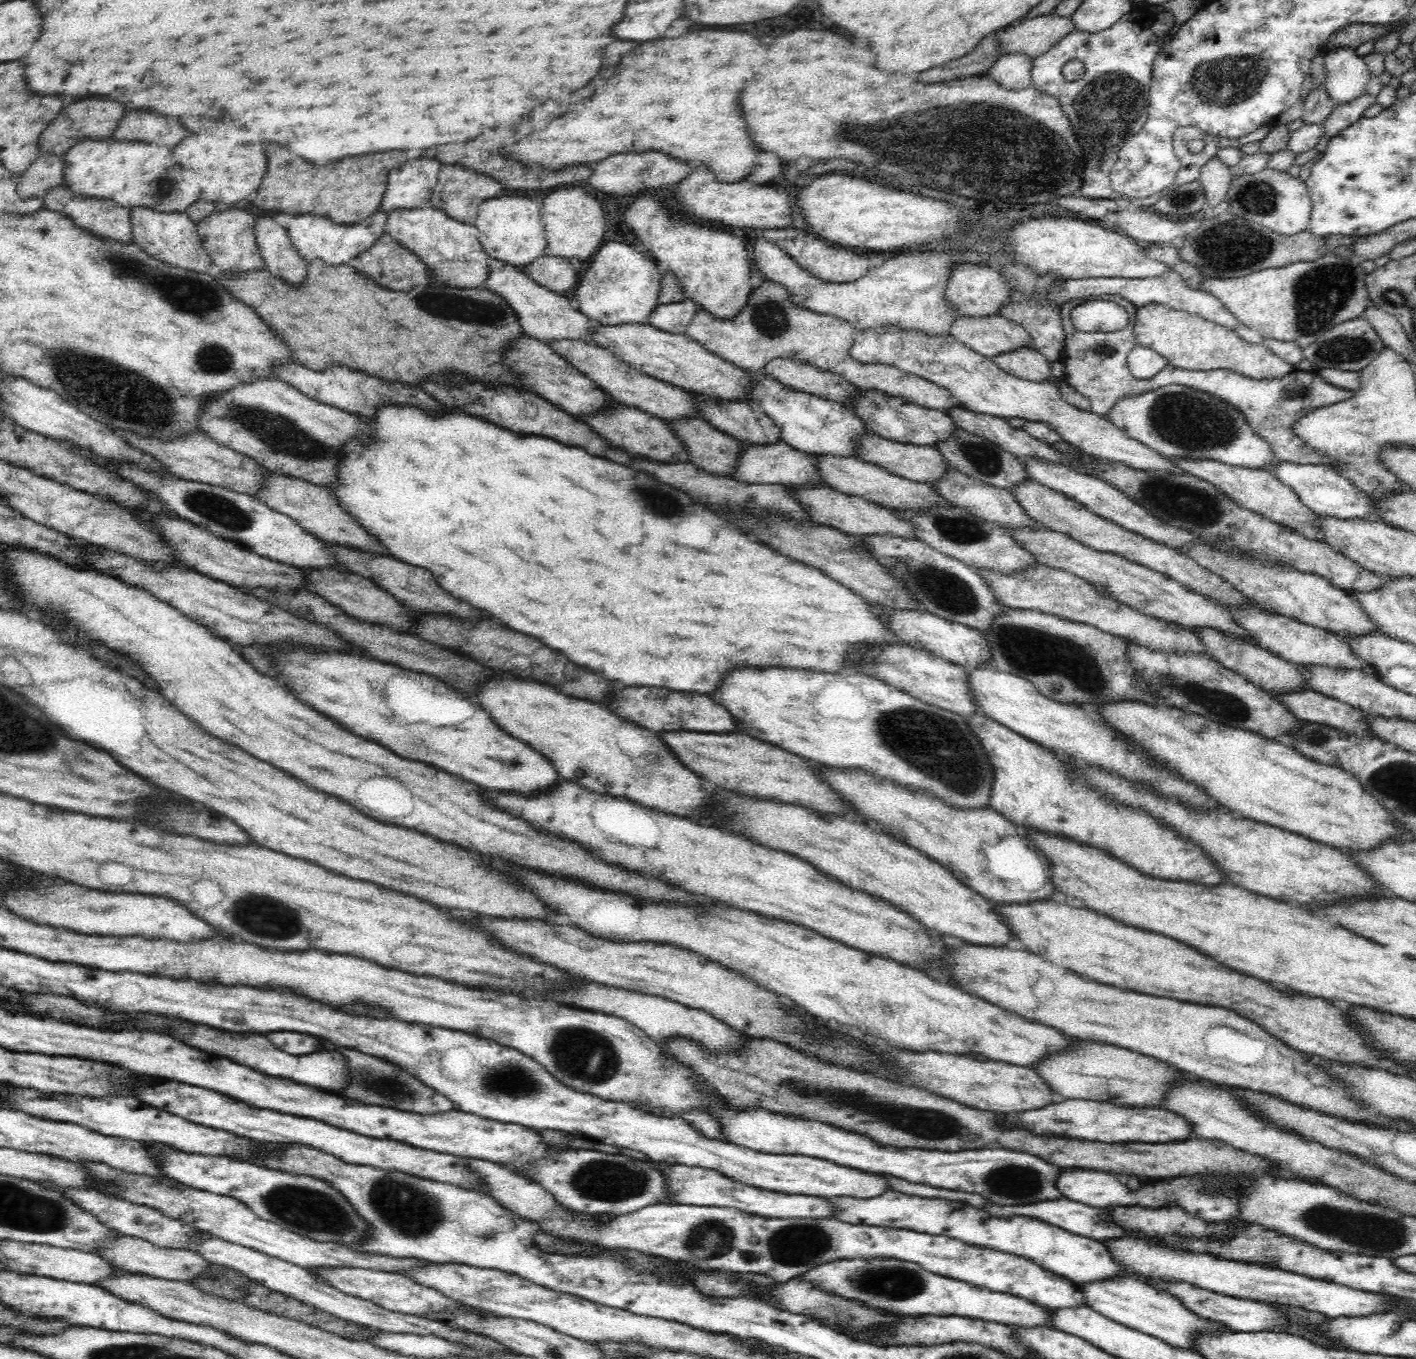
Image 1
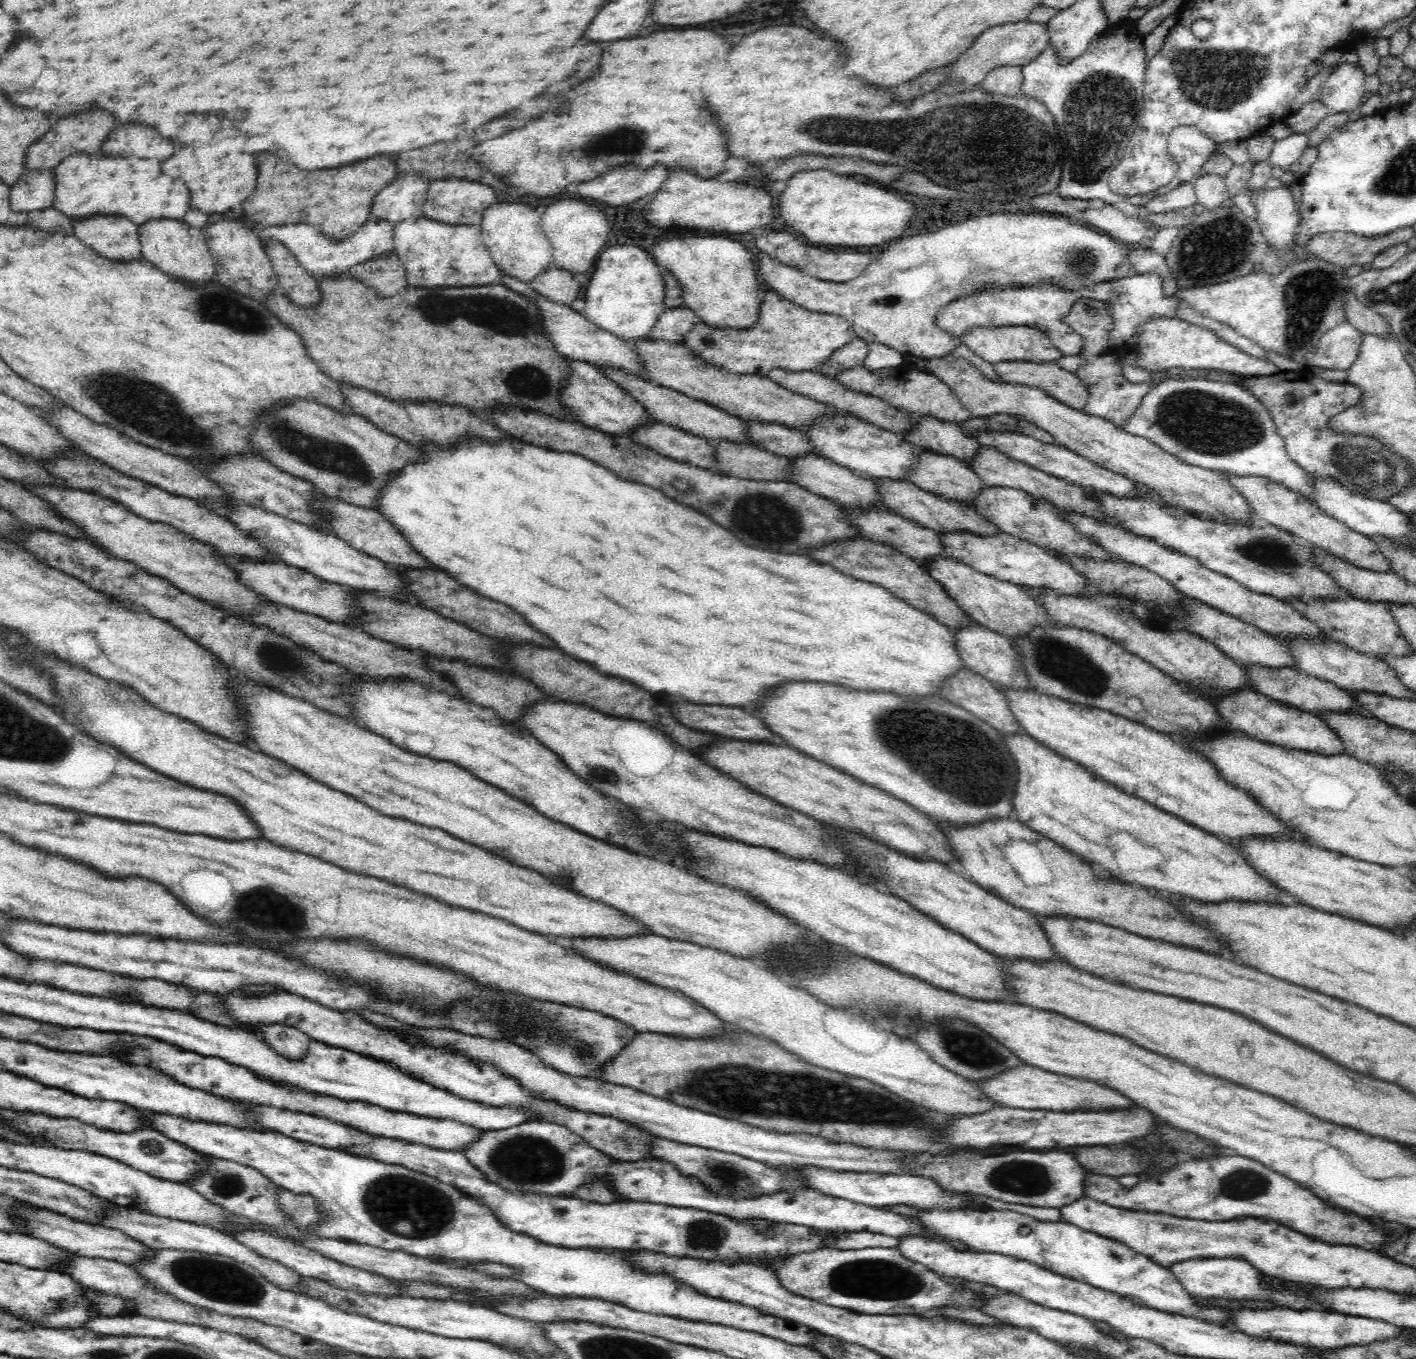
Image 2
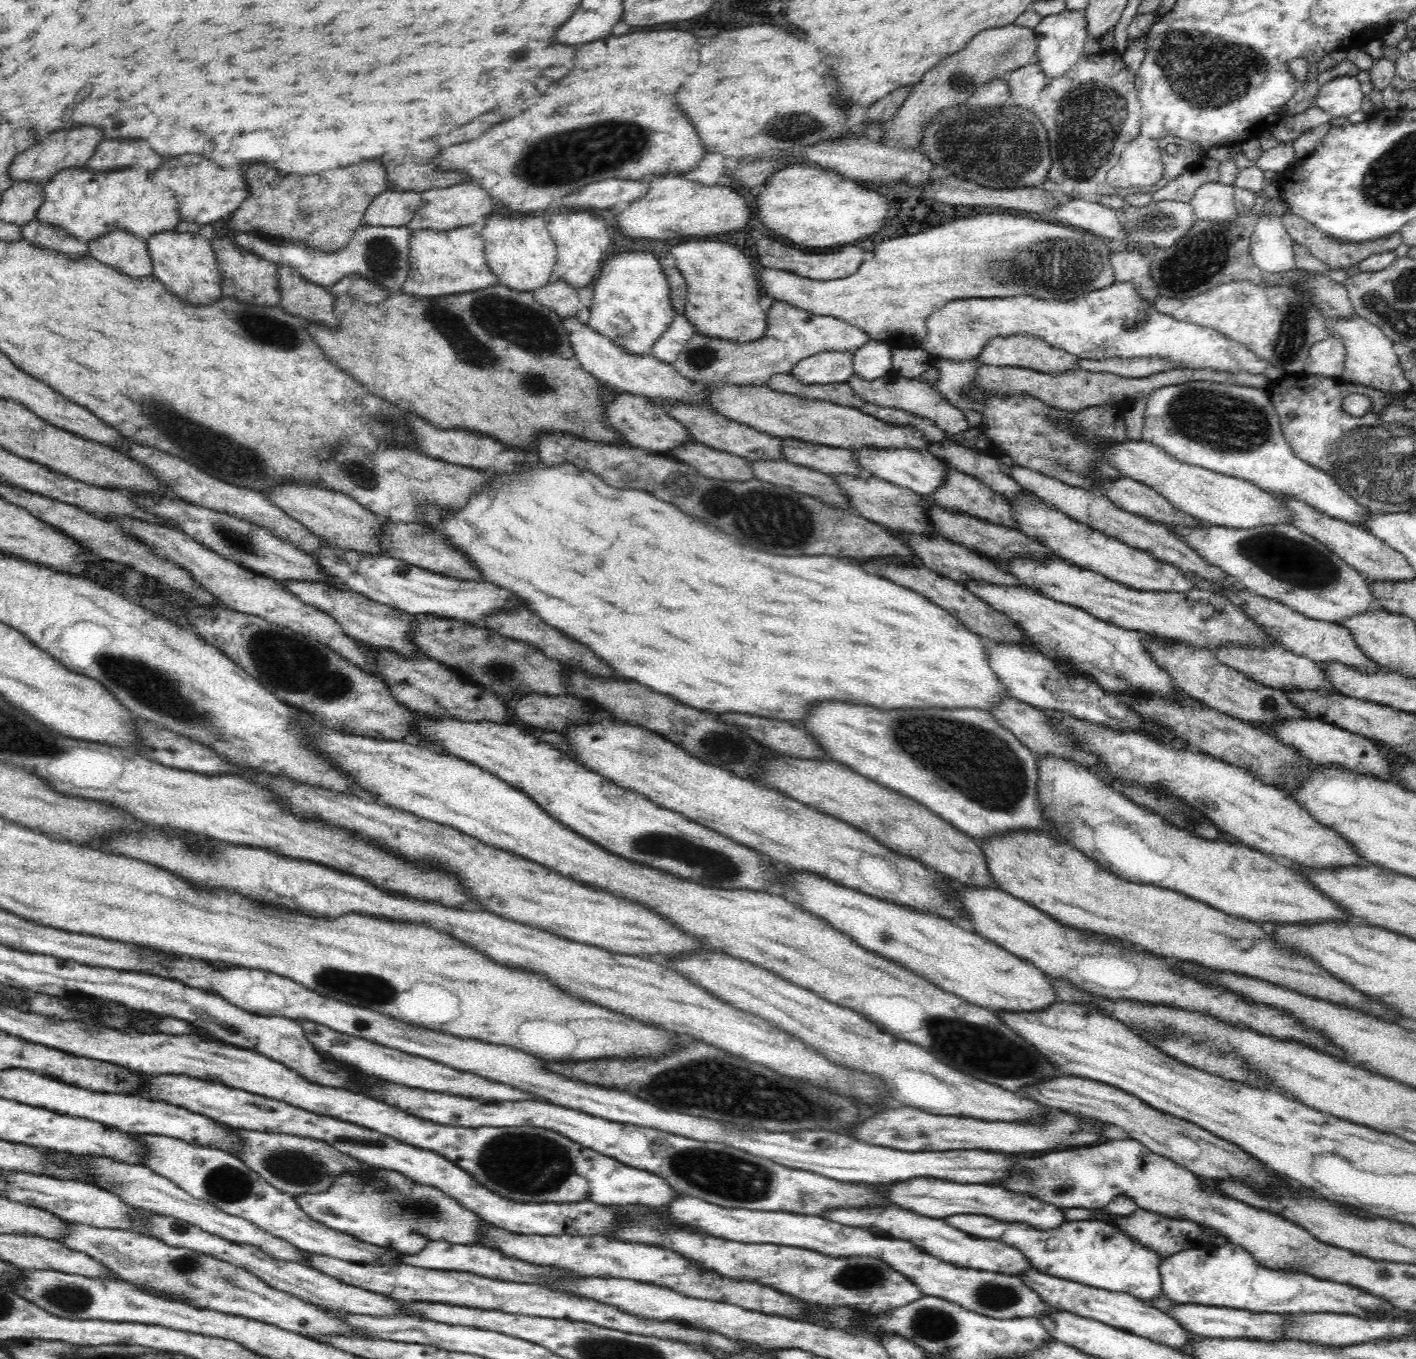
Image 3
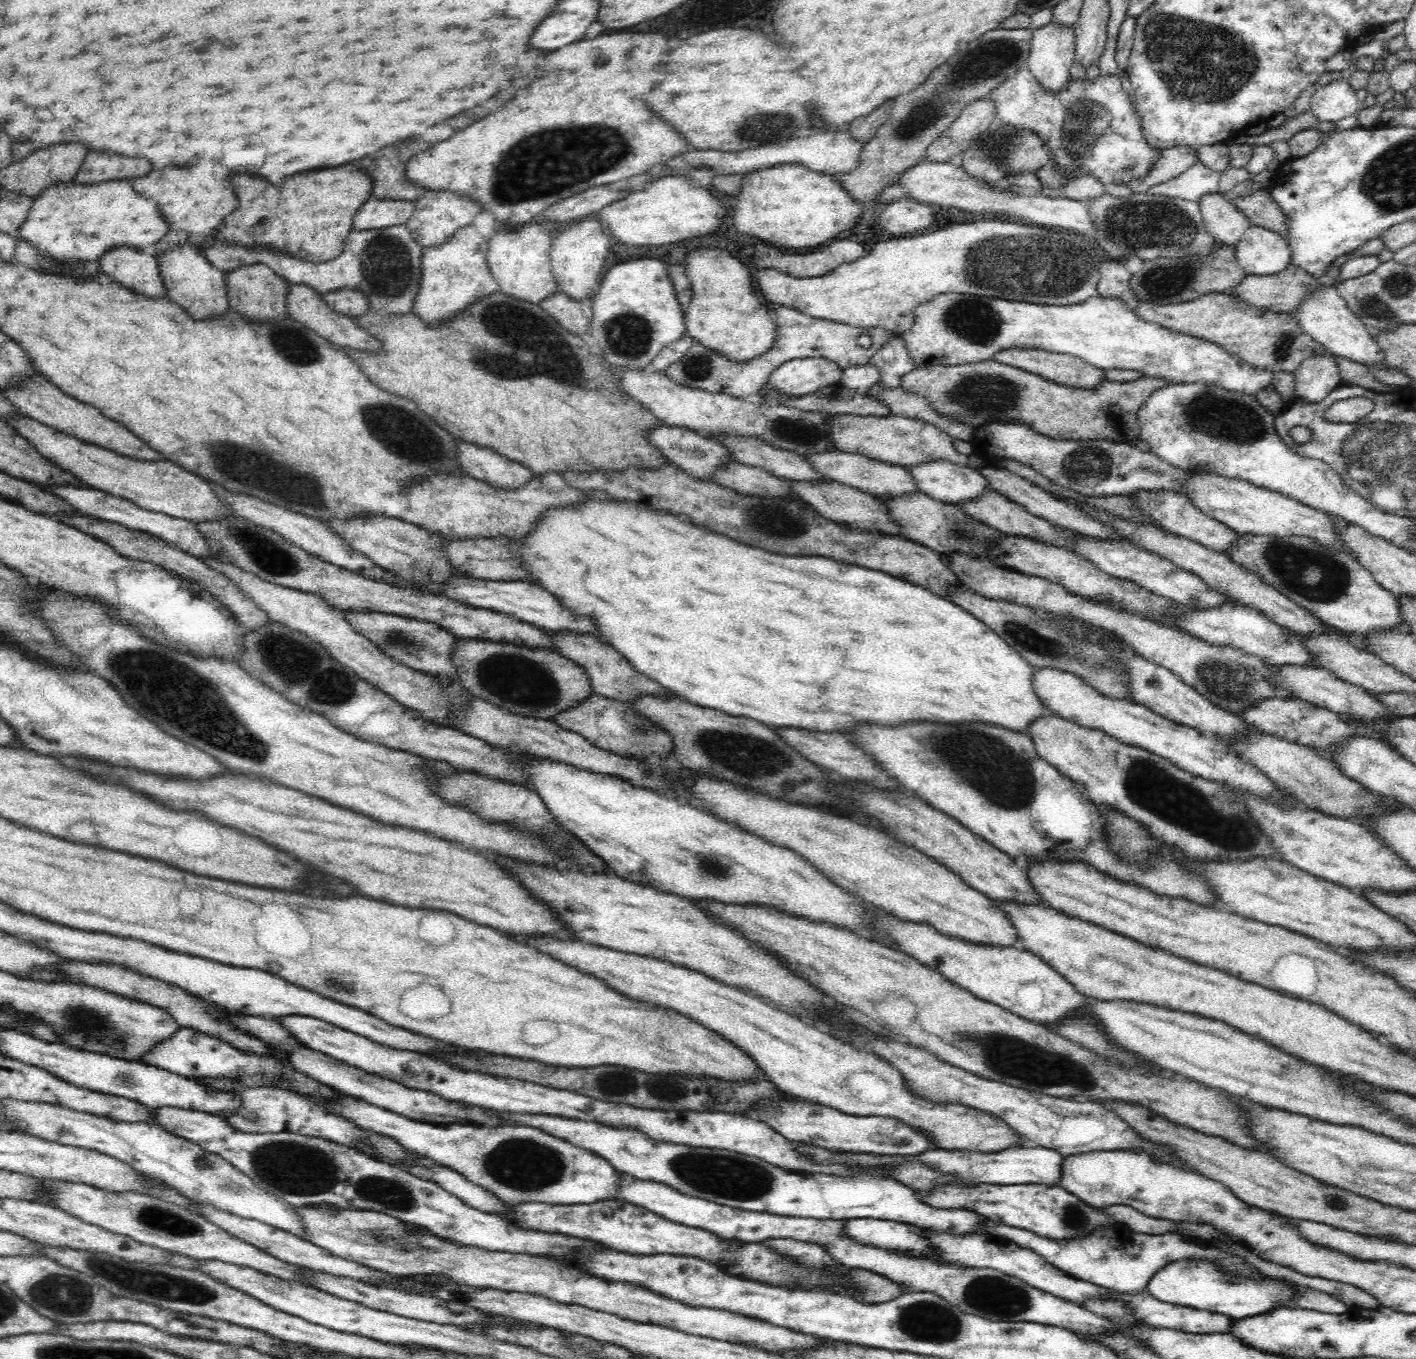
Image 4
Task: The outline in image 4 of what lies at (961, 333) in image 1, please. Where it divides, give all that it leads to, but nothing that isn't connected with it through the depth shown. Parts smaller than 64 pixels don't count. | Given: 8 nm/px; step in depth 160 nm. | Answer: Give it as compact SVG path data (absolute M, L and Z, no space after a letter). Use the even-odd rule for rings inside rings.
M1006 348L992 354L992 359L1037 374L1062 386L1096 388L1106 379L1102 369L1072 354L1056 354L1034 348Z

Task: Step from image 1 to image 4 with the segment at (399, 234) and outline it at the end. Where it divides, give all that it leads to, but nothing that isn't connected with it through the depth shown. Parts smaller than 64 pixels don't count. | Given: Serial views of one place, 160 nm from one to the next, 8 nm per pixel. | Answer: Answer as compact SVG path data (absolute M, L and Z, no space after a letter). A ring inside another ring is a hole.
M472 224L456 230L446 242L424 248L420 256L422 280L418 294L414 296L412 312L424 322L438 326L478 298L498 291L498 283L486 264L486 250L488 241Z

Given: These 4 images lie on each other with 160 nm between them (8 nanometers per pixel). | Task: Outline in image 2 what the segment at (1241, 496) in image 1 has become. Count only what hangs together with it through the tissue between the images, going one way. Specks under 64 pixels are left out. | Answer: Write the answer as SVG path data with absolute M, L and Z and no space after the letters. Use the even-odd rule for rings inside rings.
M1222 473L1222 477L1246 499L1252 514L1266 524L1277 526L1283 531L1296 534L1300 538L1314 544L1314 547L1326 551L1350 564L1373 572L1388 572L1389 561L1380 553L1376 543L1369 538L1350 530L1342 522L1334 520L1326 515L1322 509L1316 507L1304 495L1286 488L1279 482L1262 478L1261 476L1234 476L1233 474Z

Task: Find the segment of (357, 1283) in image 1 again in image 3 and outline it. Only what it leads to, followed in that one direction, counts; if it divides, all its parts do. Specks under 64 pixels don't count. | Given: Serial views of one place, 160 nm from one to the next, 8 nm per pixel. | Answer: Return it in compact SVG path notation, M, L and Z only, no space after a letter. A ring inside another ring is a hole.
M74 1156L72 1159L78 1159L80 1163L88 1163L92 1171L97 1174L97 1186L101 1189L110 1191L119 1196L124 1202L127 1202L135 1208L144 1209L151 1213L162 1216L172 1217L182 1220L190 1225L198 1227L212 1235L216 1235L228 1242L238 1244L250 1244L258 1247L262 1253L270 1255L274 1259L284 1262L296 1262L298 1264L312 1266L309 1264L309 1253L296 1248L283 1238L278 1238L273 1234L262 1230L259 1226L239 1216L232 1216L213 1204L198 1200L192 1195L182 1190L177 1184L170 1182L169 1178L164 1178L160 1174L143 1166L131 1166L122 1162L115 1162L110 1158L99 1158L98 1156Z

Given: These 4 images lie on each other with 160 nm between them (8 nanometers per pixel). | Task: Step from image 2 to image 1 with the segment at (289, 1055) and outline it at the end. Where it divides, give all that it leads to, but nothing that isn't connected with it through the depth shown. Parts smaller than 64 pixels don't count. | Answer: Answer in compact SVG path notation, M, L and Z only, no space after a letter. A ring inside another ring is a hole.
M278 1032L271 1035L274 1046L292 1056L308 1056L316 1052L336 1052L334 1042L303 1033Z

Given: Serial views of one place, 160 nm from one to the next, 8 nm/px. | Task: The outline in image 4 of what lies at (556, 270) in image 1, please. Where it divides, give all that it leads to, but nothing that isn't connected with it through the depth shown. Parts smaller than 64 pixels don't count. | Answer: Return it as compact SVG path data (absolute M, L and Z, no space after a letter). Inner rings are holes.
M554 292L552 296L540 300L539 305L550 316L556 318L560 326L568 330L568 333L578 337L587 337L588 318L584 316L578 301L570 298L565 292Z

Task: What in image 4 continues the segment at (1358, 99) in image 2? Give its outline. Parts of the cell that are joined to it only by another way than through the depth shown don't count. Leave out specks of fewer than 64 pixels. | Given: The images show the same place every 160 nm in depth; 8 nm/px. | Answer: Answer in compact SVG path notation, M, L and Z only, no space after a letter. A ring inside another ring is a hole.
M1344 77L1319 89L1312 98L1310 111L1318 117L1318 121L1336 124L1346 116L1356 115L1360 107L1356 90Z

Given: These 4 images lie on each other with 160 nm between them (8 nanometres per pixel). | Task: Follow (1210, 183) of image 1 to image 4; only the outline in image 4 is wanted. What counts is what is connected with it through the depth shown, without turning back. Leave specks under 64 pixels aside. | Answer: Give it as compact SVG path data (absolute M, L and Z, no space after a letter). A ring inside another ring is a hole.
M1211 192L1202 196L1198 204L1204 226L1208 234L1215 238L1215 242L1237 244L1242 234L1253 225L1226 193Z

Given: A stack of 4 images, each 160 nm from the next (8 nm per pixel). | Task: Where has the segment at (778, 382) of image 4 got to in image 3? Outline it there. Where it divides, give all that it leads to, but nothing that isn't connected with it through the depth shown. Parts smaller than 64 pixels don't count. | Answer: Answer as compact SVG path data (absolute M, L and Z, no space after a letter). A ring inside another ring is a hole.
M824 351L803 358L792 369L792 374L804 384L846 383L853 373L852 352Z

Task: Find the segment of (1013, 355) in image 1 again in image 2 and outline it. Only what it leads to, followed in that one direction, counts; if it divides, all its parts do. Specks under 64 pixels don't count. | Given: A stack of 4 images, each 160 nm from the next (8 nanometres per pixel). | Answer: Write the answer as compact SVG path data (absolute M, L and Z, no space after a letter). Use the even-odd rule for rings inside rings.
M1006 360L994 364L996 374L1004 382L1036 386L1052 398L1076 410L1083 410L1088 400L1088 389L1078 375L1062 370L1055 362Z

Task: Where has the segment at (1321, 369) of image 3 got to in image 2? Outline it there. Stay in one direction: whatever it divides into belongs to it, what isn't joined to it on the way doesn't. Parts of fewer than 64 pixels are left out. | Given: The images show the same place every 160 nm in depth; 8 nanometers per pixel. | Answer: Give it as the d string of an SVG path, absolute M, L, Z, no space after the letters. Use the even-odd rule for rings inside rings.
M1348 322L1339 324L1326 332L1318 343L1305 354L1304 363L1312 370L1319 367L1328 370L1348 370L1357 361L1362 342L1364 338L1360 330L1356 330Z

